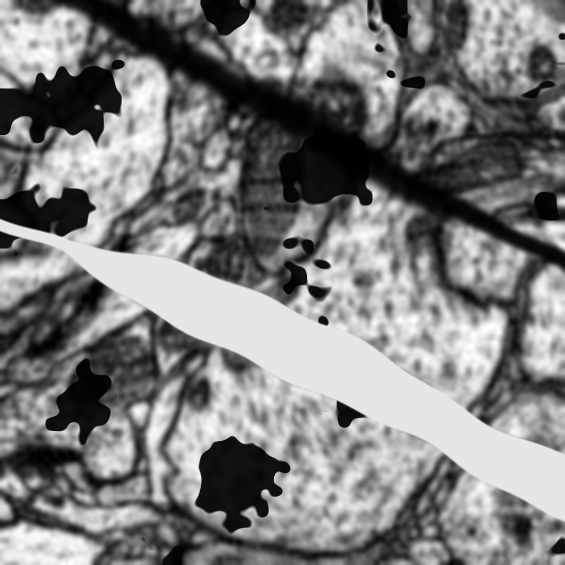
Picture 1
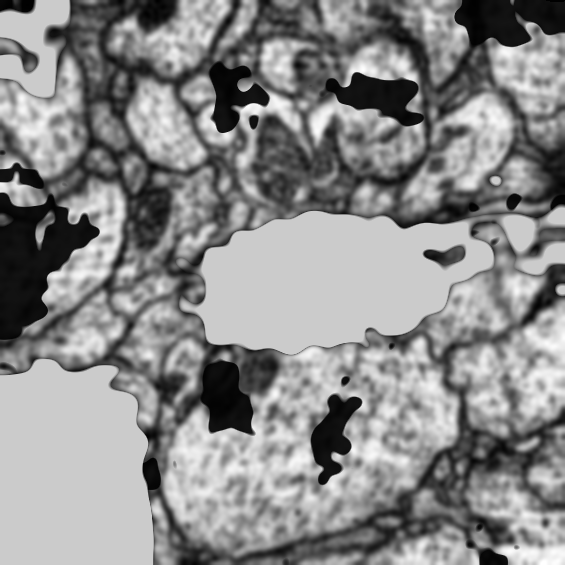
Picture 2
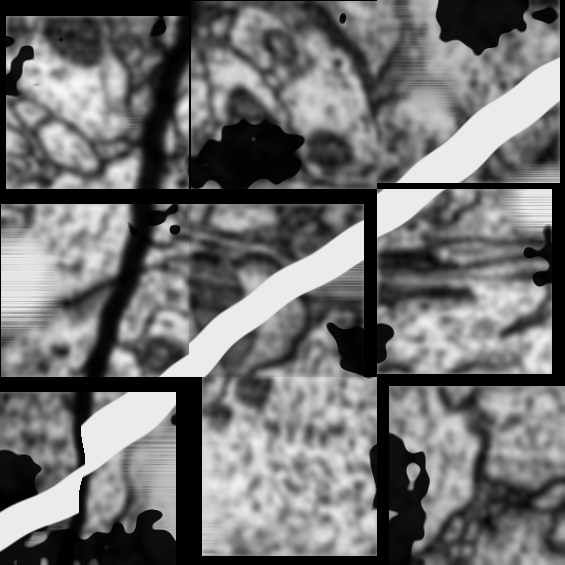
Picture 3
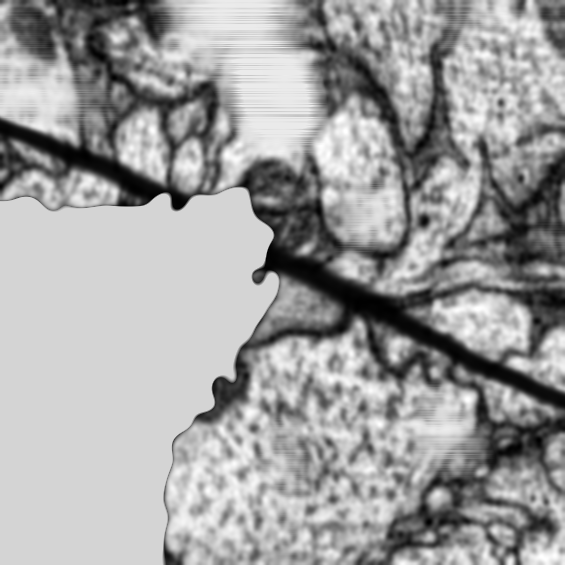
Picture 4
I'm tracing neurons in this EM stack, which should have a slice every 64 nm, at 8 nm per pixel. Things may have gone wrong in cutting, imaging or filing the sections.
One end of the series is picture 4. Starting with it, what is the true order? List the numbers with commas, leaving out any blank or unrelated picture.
4, 2, 3, 1

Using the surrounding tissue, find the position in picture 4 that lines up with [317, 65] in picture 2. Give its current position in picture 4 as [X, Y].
[317, 66]

